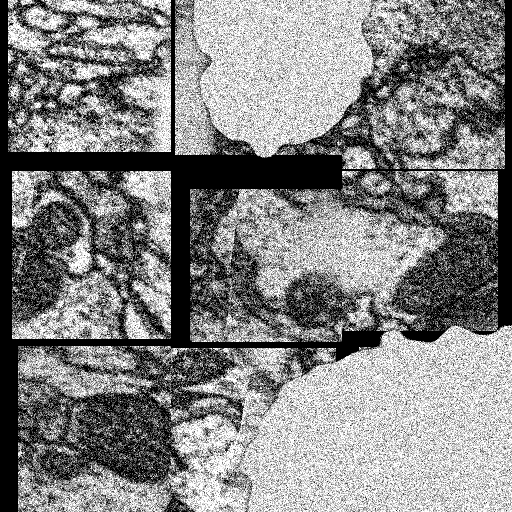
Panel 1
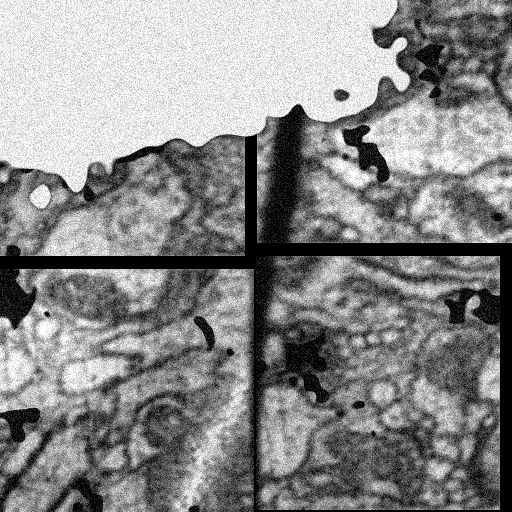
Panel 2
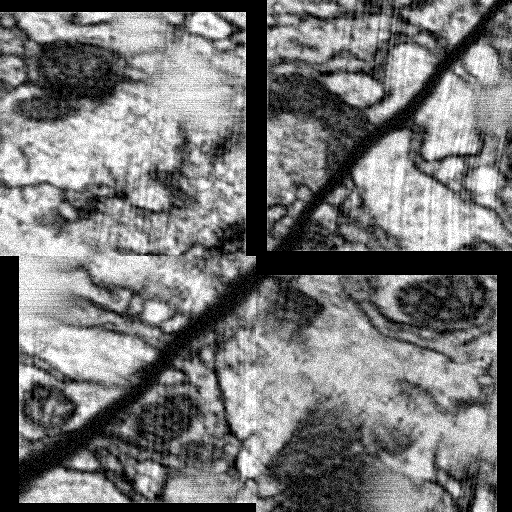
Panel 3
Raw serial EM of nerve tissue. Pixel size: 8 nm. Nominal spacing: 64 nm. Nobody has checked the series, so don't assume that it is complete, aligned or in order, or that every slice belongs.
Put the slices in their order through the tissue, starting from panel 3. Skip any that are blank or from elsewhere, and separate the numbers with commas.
3, 1, 2

